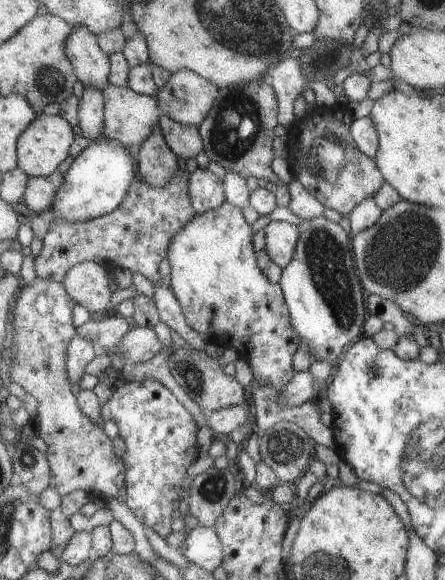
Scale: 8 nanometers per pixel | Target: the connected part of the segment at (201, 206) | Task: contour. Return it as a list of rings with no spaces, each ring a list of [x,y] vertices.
[[[198,166],[191,172],[189,182],[191,202],[196,208],[196,214],[214,210],[226,201],[223,181],[216,174],[212,174],[208,168],[202,169]]]

